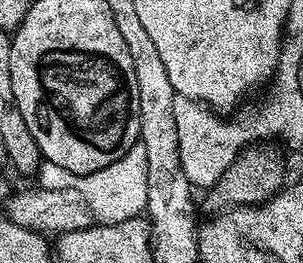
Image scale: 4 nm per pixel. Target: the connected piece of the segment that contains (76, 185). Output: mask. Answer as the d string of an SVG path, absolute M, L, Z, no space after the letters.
M140 142L131 146L123 158L111 162L111 166L103 166L103 170L88 172L85 176L77 176L74 172L63 170L63 166L55 166L55 162L45 160L35 173L38 185L47 190L63 190L81 197L89 206L92 219L103 224L123 222L132 216L140 216L145 212L147 202L147 150L143 150Z

